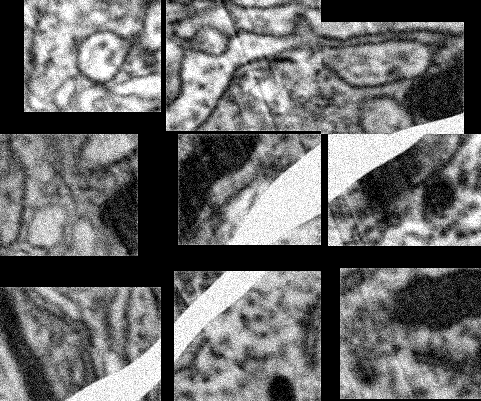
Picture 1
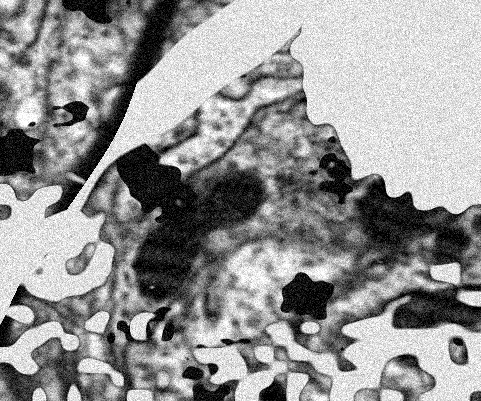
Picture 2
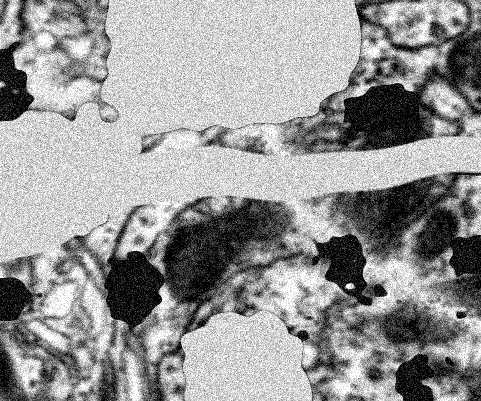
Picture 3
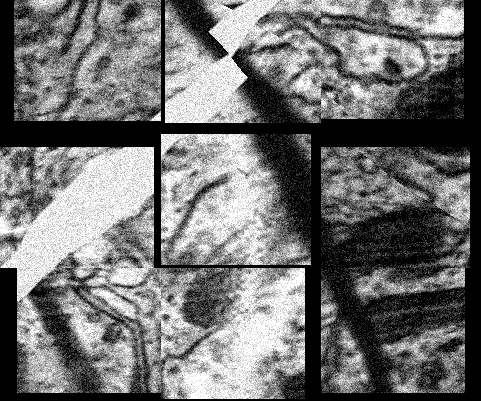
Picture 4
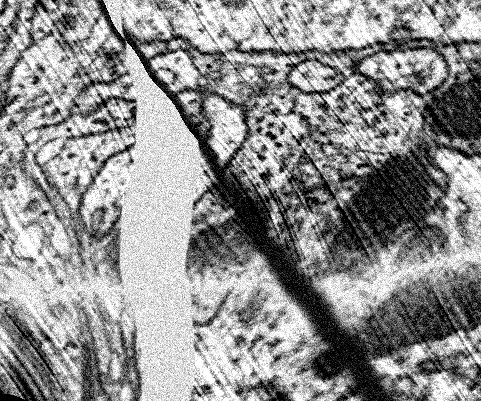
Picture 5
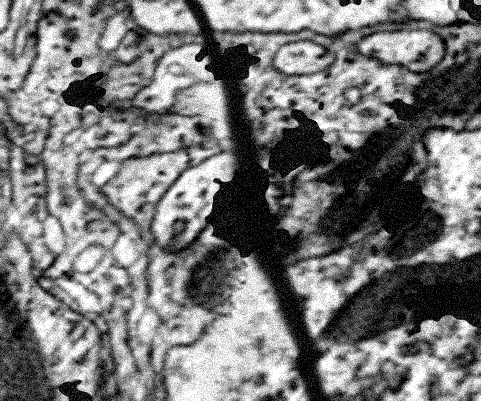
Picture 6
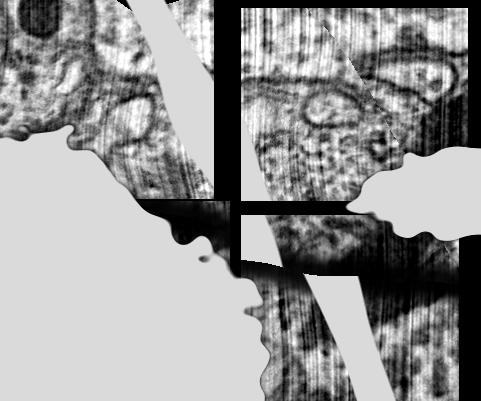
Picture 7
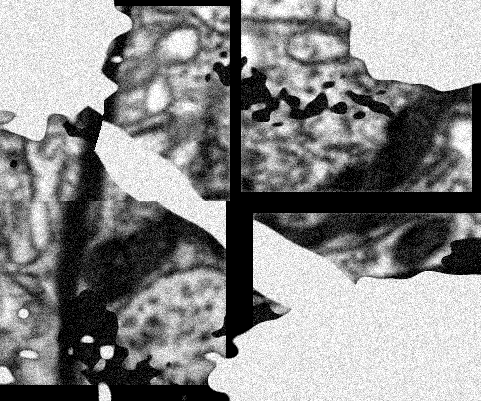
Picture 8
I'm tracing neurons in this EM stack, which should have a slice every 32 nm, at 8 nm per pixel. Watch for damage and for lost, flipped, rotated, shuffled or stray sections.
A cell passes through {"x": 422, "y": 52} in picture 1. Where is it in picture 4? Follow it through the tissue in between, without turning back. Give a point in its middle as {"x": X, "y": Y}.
{"x": 378, "y": 56}

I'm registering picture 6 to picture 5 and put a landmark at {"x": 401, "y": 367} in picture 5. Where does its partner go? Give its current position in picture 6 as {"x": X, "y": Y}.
{"x": 383, "y": 349}

